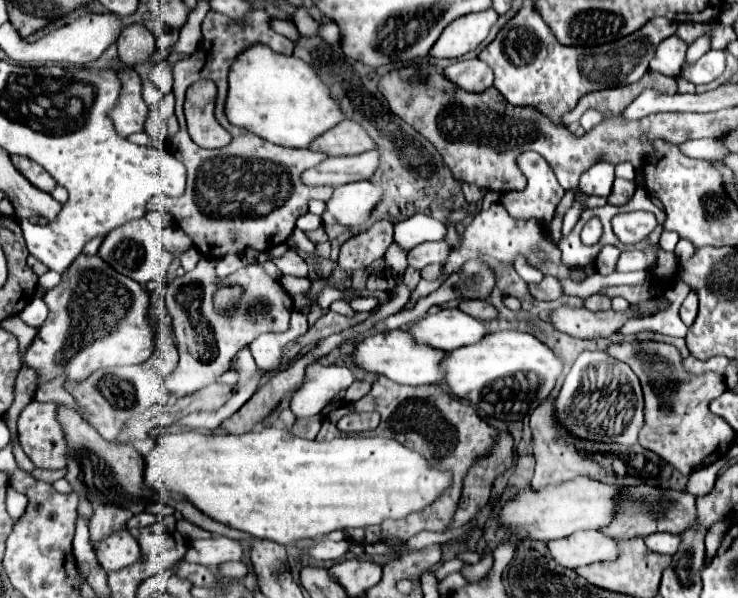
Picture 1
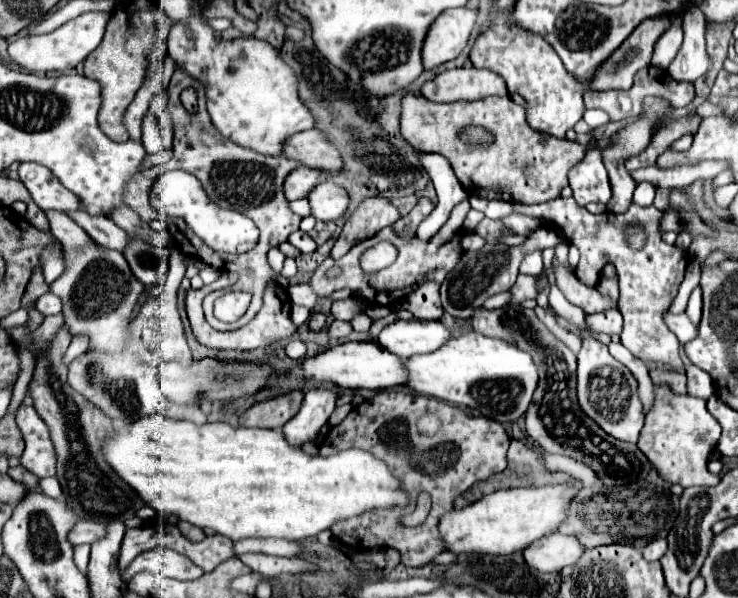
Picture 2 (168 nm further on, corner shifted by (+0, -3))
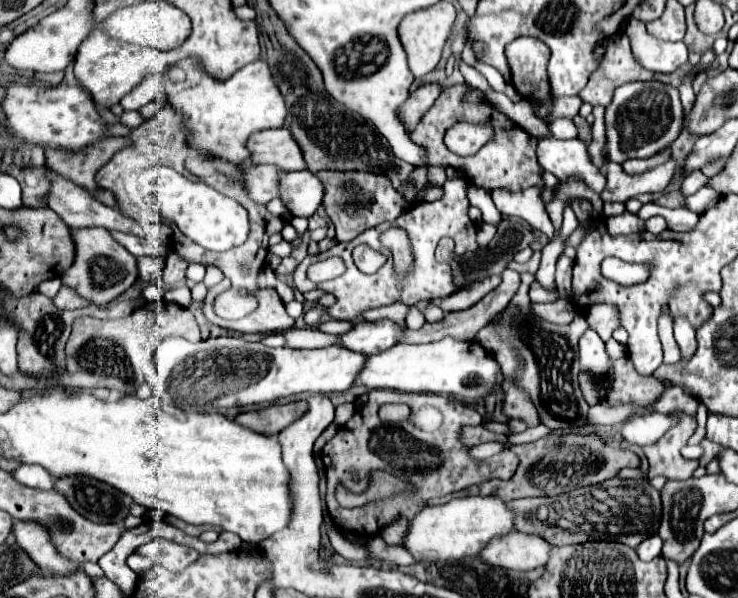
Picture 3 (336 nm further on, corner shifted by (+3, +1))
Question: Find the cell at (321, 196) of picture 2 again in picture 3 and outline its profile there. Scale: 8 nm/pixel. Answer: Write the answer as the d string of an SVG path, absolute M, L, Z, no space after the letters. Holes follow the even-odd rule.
M309 170L283 172L279 178L279 198L293 216L313 216L323 202L323 186Z

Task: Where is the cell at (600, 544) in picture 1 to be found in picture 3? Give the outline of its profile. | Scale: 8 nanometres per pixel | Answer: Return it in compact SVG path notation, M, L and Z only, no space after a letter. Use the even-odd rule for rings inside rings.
M511 532L507 534L507 538L495 538L495 542L487 544L487 550L483 550L483 554L479 554L481 562L485 560L487 566L501 566L507 570L535 570L547 564L549 560L549 542L545 542L543 538L539 538L537 534L523 534L523 532Z

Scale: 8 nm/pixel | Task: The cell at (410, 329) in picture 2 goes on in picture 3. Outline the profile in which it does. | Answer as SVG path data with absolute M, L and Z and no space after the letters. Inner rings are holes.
M359 320L353 324L349 332L337 338L337 346L371 356L397 344L403 336L403 330L405 330L403 326L397 326L389 320L377 320L377 322Z

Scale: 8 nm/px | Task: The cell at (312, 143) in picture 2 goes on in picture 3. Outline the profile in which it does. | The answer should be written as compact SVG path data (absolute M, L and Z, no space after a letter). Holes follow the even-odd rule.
M273 128L251 134L247 140L247 150L249 162L253 164L273 164L283 172L305 170L299 144L293 140L287 128Z

